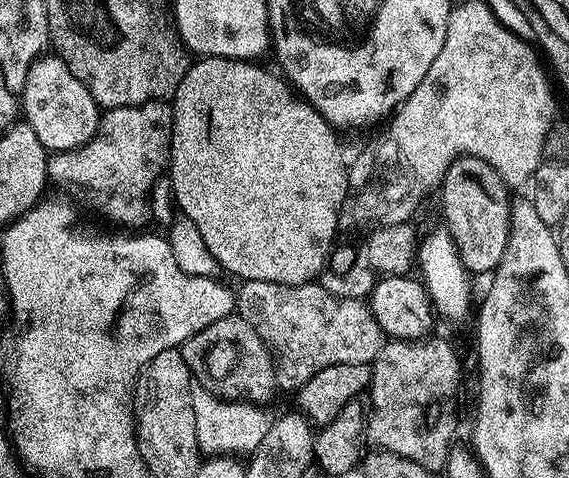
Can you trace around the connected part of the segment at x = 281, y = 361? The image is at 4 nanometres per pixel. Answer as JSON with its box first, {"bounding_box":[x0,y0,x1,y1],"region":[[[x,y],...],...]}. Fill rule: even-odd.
{"bounding_box":[236,279,384,392],"region":[[[247,279],[241,286],[242,288],[237,288],[236,291],[236,314],[248,321],[248,325],[252,325],[252,329],[256,329],[258,335],[264,335],[264,340],[266,331],[274,335],[270,337],[270,341],[278,343],[278,355],[274,359],[274,376],[277,377],[279,388],[283,392],[297,392],[309,379],[316,377],[320,369],[328,369],[328,365],[373,364],[380,353],[384,336],[369,302],[334,296],[318,281],[289,287],[272,281]],[[272,303],[284,305],[286,311],[292,311],[294,323],[274,325],[274,321],[270,319],[280,319],[280,315],[270,311]],[[282,327],[296,327],[296,341],[294,337],[292,341],[284,341],[286,337],[284,333],[280,333]]]}

